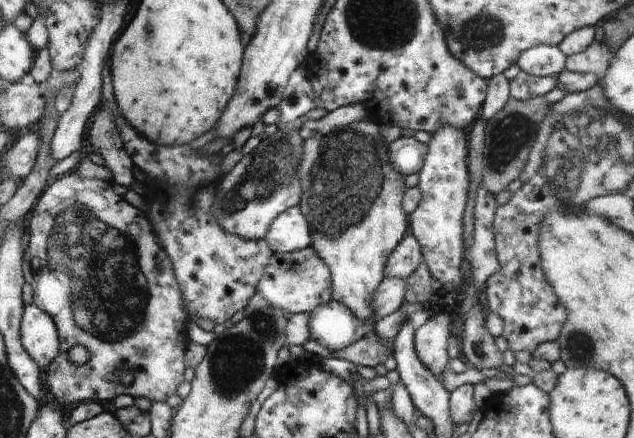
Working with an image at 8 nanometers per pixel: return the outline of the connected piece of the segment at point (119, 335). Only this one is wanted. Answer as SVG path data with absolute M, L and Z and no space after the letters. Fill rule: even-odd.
M75 171L66 173L60 179L56 179L53 185L48 186L43 192L43 202L35 203L31 209L31 216L28 219L29 225L29 244L24 255L24 274L25 281L31 285L34 293L33 304L40 306L56 322L56 328L59 330L60 351L55 360L49 364L47 369L47 381L51 393L58 399L60 405L70 403L83 403L84 401L113 401L115 397L121 394L131 395L133 398L145 397L151 403L166 402L169 396L177 393L177 387L184 381L183 372L186 368L184 364L185 350L190 343L188 336L189 315L186 313L182 300L182 293L174 269L169 257L159 245L154 231L151 229L149 222L145 219L145 213L140 205L127 201L124 196L115 193L111 182L105 180L88 180L79 177ZM156 258L157 269L141 269L141 261L151 263ZM81 345L89 351L89 360L83 365L73 364L68 356L69 349ZM123 373L133 373L136 378L129 384L123 385L121 377Z

